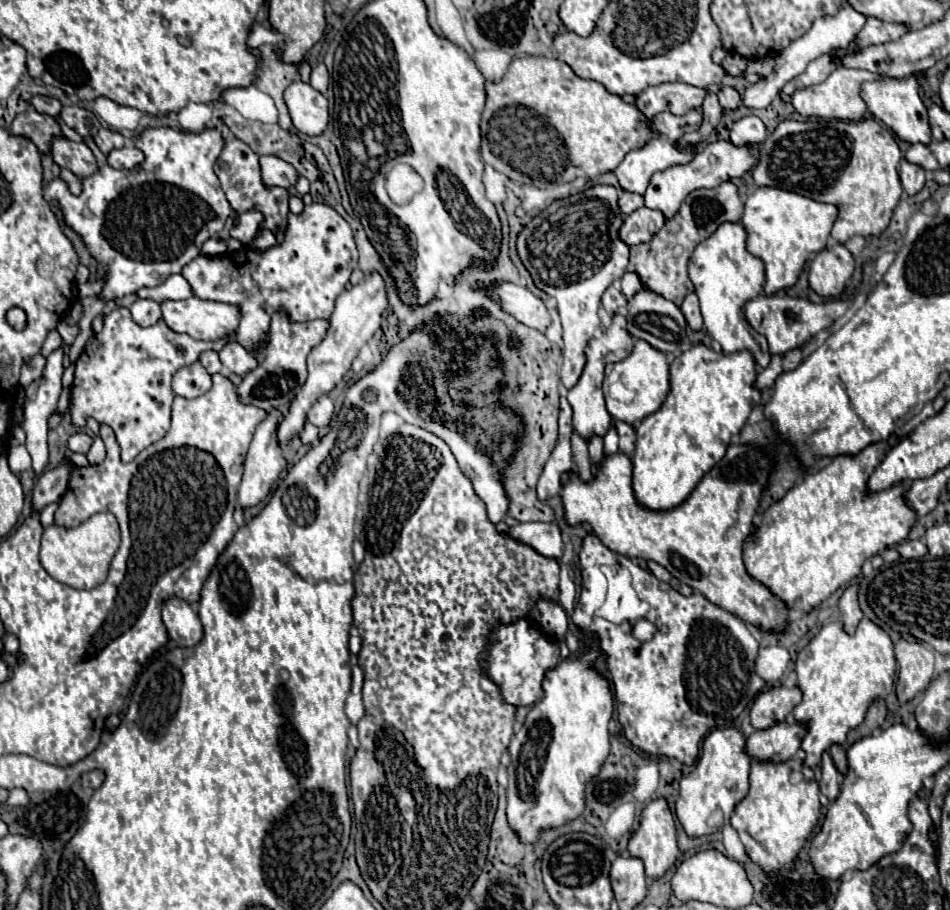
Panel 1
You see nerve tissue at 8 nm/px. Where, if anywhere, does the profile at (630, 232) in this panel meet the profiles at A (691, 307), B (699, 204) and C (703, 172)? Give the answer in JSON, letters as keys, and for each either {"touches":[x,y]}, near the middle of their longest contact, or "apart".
{"A":"apart","B":{"touches":[651,238]},"C":{"touches":[656,210]}}

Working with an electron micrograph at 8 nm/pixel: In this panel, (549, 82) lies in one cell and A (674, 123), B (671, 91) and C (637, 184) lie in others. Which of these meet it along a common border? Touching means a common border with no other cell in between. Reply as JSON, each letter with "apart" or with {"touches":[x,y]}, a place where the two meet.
{"A":{"touches":[652,128]},"B":{"touches":[642,112]},"C":{"touches":[633,150]}}

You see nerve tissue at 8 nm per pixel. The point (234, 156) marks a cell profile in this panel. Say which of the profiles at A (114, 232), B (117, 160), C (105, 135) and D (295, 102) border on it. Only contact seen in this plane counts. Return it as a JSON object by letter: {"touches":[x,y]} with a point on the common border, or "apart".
{"A":{"touches":[220,183]},"B":"apart","C":"apart","D":"apart"}

